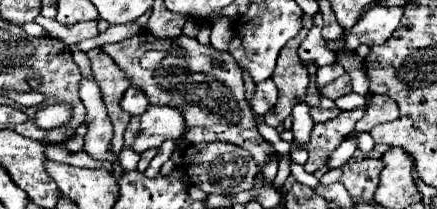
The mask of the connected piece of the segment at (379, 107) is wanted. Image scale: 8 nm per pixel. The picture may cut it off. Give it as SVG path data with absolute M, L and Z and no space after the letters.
M376 96L374 102L364 112L364 118L355 125L355 131L370 131L374 126L395 120L399 116L399 108L390 96Z

